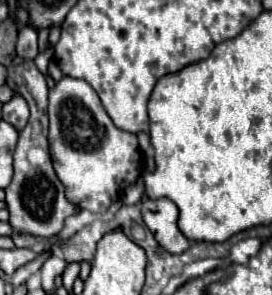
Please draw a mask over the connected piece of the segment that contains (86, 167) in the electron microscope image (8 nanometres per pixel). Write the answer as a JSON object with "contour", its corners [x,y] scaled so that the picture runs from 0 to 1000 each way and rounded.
{"contour":[[[228,258],[184,298],[176,393],[184,393],[184,536],[213,610],[235,624],[250,685],[316,705],[346,725],[382,725],[412,678],[478,631],[522,583],[522,529],[500,454],[419,427],[346,298],[257,258]]]}

